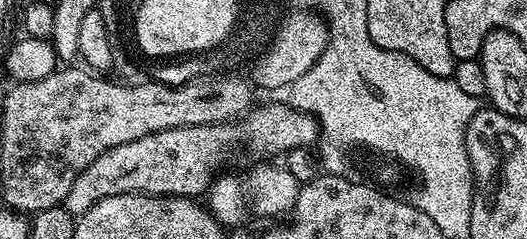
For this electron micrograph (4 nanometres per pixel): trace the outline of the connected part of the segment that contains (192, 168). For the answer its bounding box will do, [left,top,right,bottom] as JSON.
[64,102,320,216]

